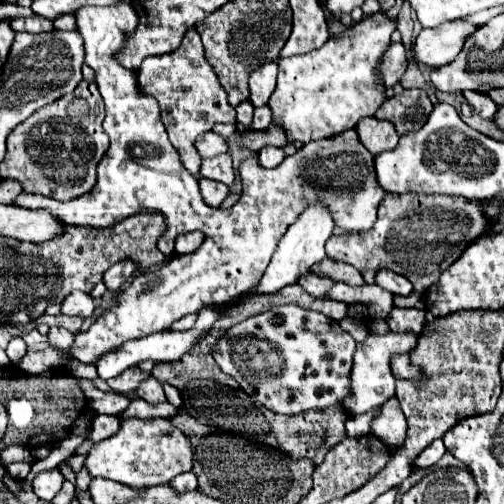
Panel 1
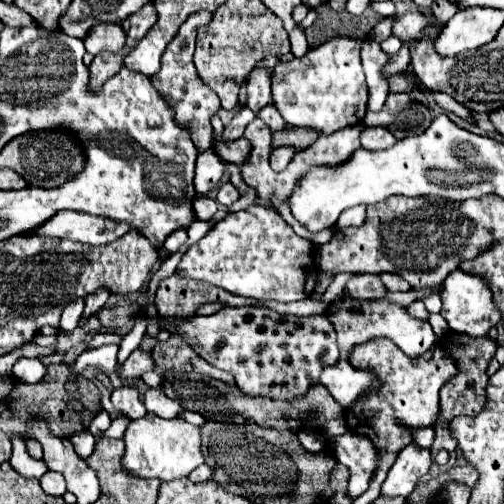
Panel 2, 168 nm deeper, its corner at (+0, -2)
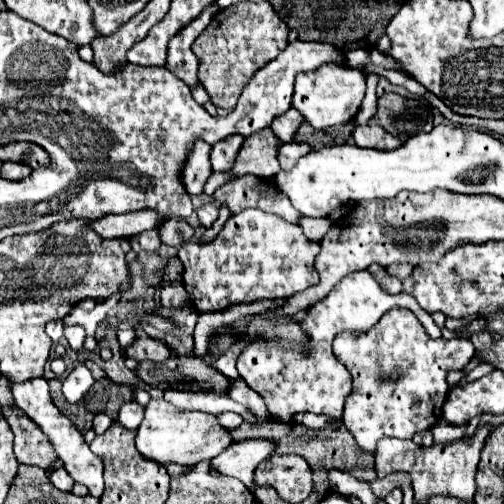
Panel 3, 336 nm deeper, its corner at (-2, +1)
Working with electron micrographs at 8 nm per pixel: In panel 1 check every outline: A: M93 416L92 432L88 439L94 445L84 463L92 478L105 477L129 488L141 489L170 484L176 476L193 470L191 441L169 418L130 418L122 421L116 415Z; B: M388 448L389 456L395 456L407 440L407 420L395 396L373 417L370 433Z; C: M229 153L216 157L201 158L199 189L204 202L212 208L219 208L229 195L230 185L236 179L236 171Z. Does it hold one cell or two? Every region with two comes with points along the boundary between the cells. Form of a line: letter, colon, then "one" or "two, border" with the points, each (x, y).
A: two, border (122, 421), (119, 424), (118, 430), (111, 436), (94, 442)
B: one
C: two, border (199, 178), (217, 180), (228, 188)

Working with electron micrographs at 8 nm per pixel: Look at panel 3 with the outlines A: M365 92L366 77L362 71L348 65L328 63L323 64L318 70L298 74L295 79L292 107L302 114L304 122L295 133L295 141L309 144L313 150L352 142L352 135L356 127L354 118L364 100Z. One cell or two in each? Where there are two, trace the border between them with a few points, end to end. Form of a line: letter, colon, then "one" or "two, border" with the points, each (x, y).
A: two, border (304, 121), (316, 128), (330, 127), (346, 123), (350, 120), (353, 121)

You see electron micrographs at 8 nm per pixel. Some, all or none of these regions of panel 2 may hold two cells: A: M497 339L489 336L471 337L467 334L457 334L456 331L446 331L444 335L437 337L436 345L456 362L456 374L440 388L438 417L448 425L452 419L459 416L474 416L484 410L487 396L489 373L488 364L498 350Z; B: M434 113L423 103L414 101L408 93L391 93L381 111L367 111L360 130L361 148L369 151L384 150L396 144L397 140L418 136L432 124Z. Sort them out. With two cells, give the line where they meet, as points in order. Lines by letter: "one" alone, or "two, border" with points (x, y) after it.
A: one
B: two, border (364, 125), (383, 126), (397, 139)

